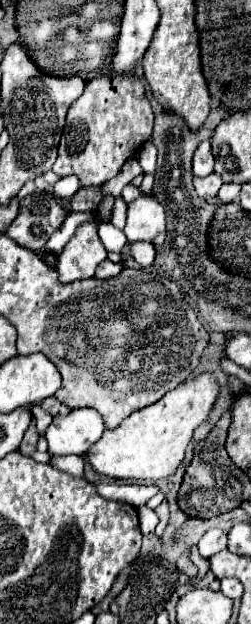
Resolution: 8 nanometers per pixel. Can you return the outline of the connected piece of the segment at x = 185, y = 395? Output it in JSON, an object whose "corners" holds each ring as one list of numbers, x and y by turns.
{"corners":[[203,372,185,380,175,390,167,392,159,402,133,412,115,430,105,430,101,440,89,448,89,462,99,474,111,478,159,480,175,474,185,458,189,442,193,440,195,428,209,418,217,396,219,384,213,372]]}

